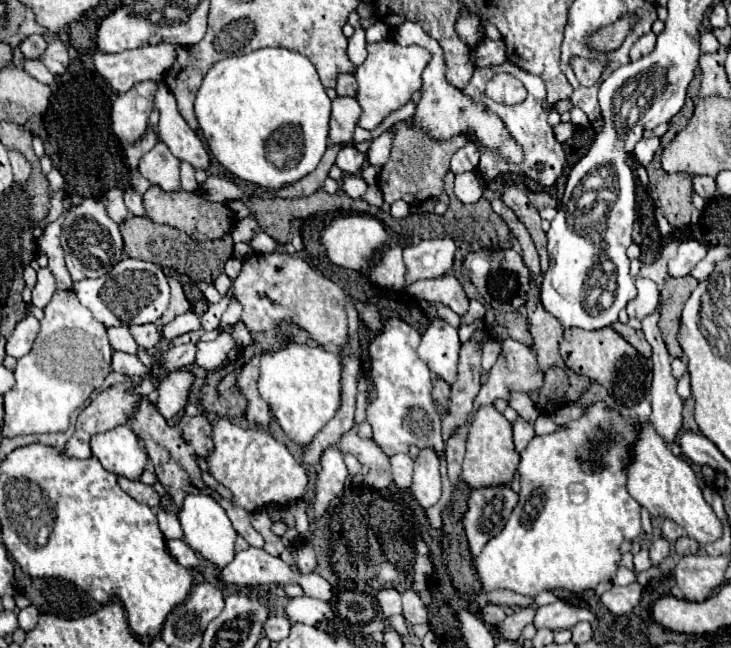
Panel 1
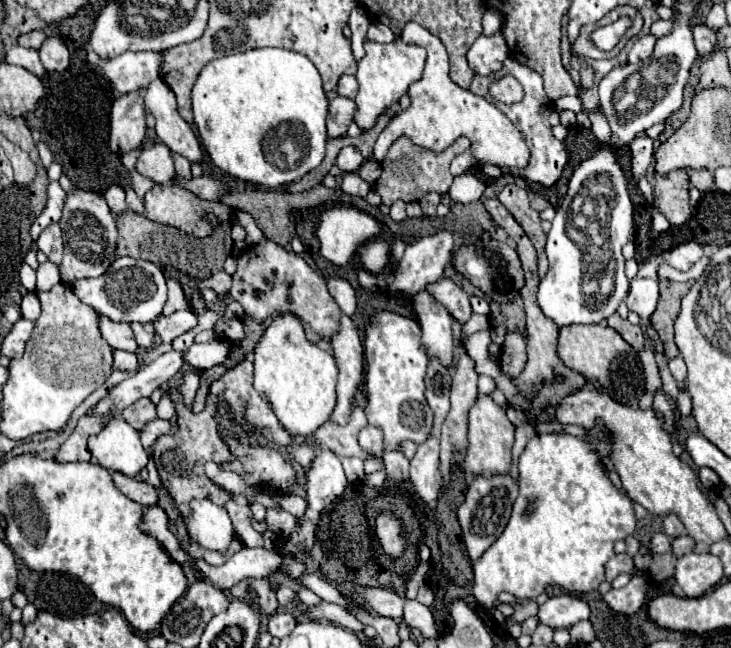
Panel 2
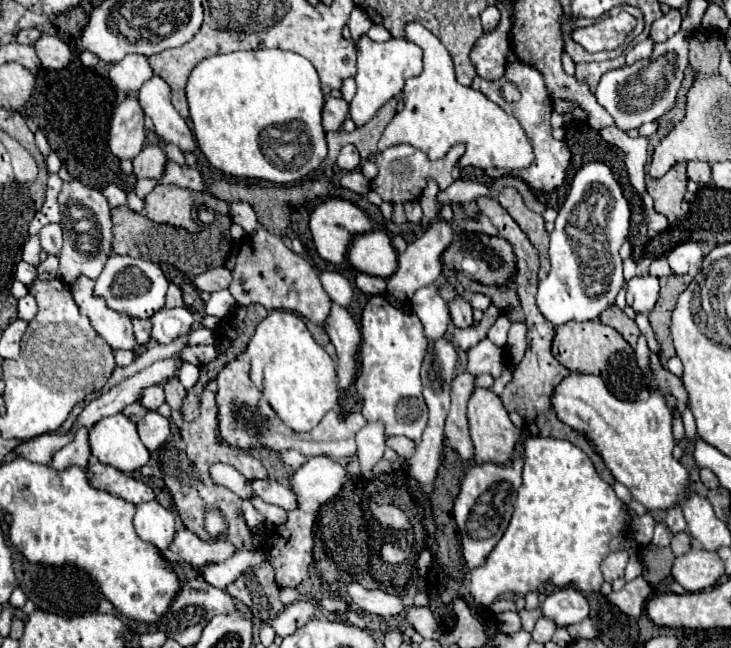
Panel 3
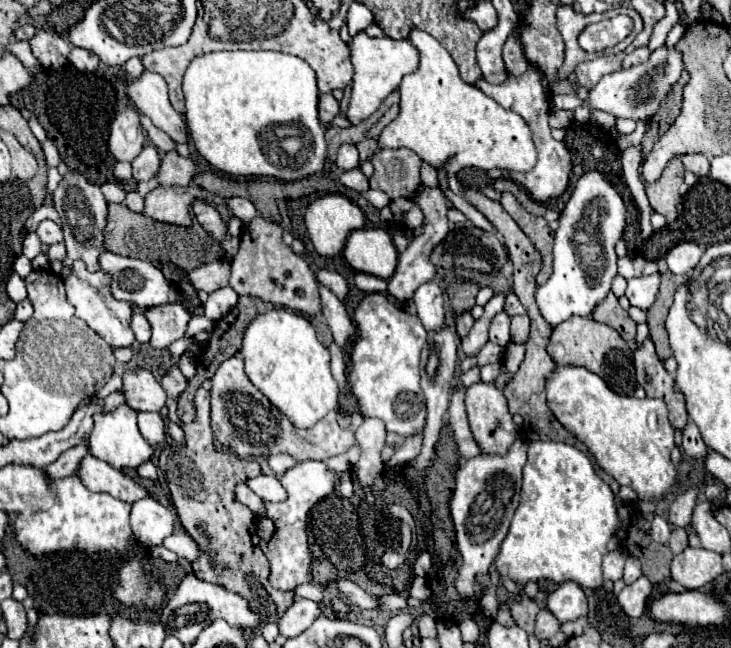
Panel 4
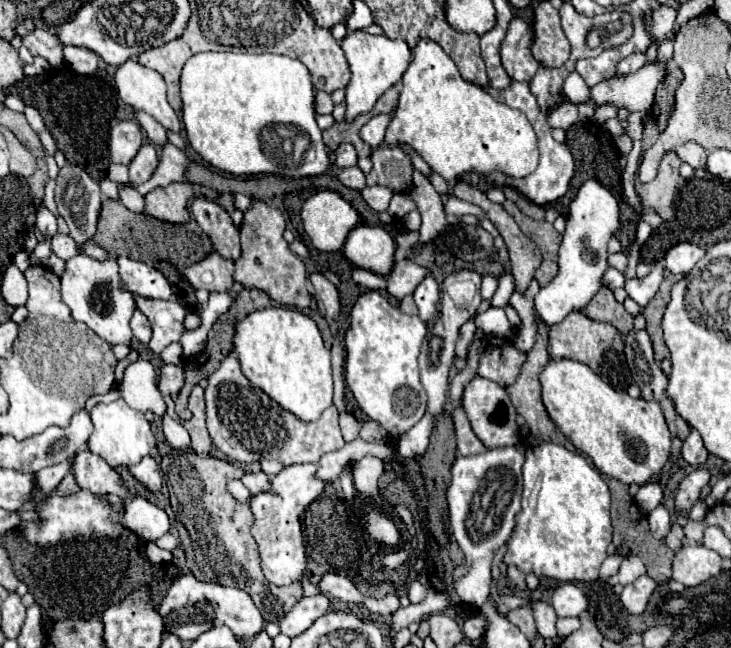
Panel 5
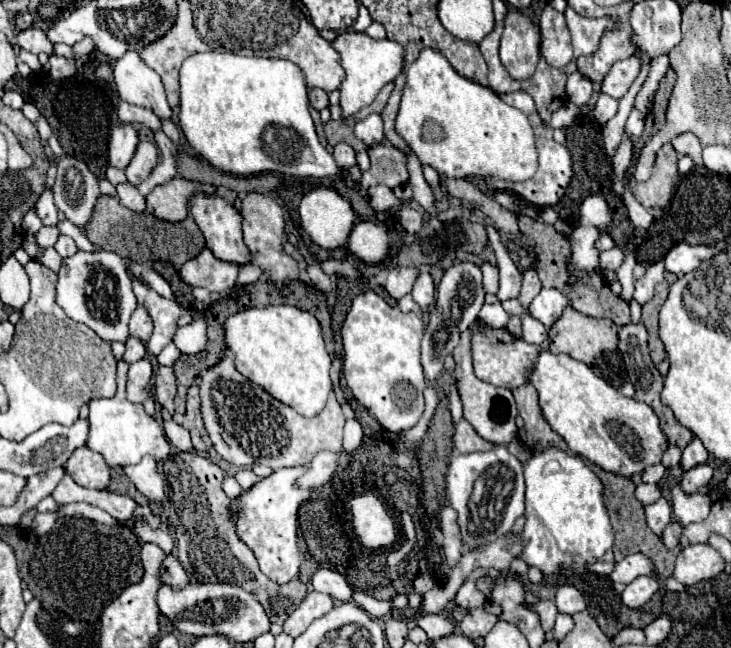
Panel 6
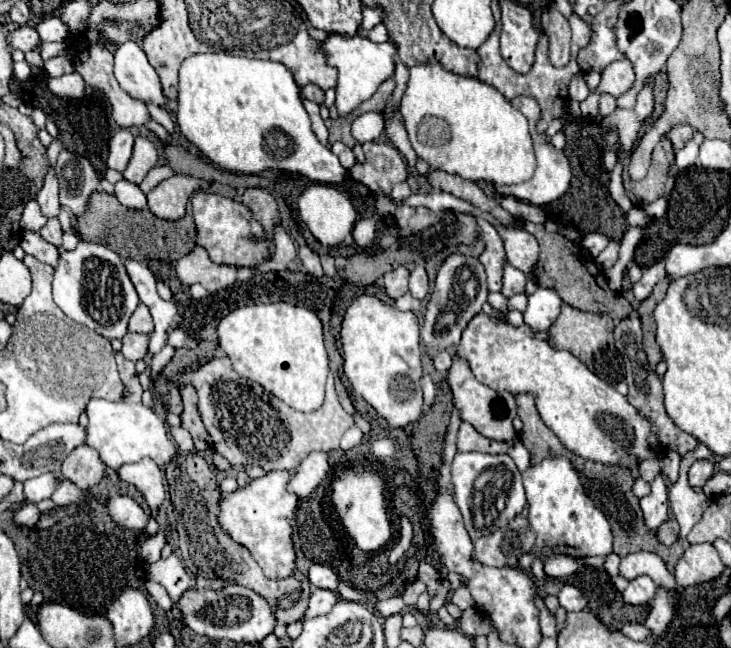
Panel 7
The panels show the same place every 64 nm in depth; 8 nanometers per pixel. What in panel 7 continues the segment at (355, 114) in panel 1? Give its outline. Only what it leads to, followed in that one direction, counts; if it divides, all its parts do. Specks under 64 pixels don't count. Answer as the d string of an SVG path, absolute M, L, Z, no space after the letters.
M314 84L304 86L302 88L302 96L308 98L308 100L312 100L312 102L316 102L316 104L322 104L324 102L324 90L318 88L318 86L314 86Z

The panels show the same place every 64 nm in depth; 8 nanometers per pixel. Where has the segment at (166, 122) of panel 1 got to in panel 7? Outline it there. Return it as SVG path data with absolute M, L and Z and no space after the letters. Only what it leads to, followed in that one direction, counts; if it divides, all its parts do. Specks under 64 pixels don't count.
M126 42L114 52L114 76L120 88L134 100L156 104L160 108L166 106L160 78L136 42Z

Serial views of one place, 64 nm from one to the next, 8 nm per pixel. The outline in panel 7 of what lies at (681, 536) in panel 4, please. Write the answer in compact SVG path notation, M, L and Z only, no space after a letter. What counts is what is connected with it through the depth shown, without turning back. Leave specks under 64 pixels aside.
M670 518L668 522L664 522L660 526L660 530L656 532L658 540L664 544L664 546L672 546L676 540L678 540L678 522L674 518Z

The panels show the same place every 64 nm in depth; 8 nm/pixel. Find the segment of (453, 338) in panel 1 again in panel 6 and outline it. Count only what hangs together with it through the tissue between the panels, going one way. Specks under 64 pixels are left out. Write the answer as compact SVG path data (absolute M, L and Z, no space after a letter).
M420 266L420 276L418 276L418 280L414 284L414 290L412 290L412 296L414 296L416 304L422 310L428 310L436 300L434 294L436 294L436 286L434 286L434 280L430 276L430 270L428 270L428 266Z

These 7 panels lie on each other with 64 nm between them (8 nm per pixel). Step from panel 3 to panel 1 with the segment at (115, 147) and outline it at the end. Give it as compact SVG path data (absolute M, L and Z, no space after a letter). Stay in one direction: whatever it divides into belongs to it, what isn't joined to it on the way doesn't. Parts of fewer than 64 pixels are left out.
M144 80L120 94L112 104L112 128L120 144L132 146L142 138L148 126L148 116L154 110L152 96L156 94L158 82Z

